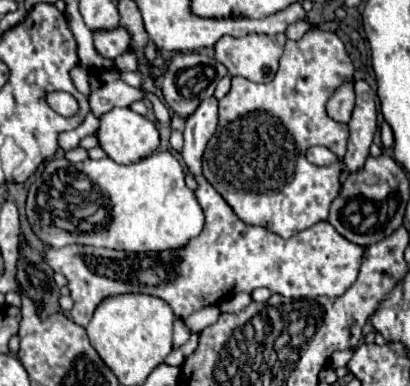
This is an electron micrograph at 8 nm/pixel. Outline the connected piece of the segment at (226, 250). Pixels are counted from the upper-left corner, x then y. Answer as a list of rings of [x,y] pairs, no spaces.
[[[206,98],[196,112],[188,116],[184,128],[184,164],[194,172],[200,188],[196,198],[206,214],[206,224],[200,238],[194,238],[184,250],[152,252],[152,254],[128,254],[94,246],[46,246],[44,256],[54,272],[60,272],[68,280],[68,288],[74,300],[72,320],[86,328],[94,310],[104,298],[118,294],[148,294],[158,296],[170,304],[174,316],[188,318],[192,312],[216,304],[222,298],[230,298],[238,292],[252,292],[260,286],[270,288],[276,294],[290,298],[316,298],[316,296],[340,296],[358,278],[360,258],[364,248],[348,242],[328,222],[284,240],[264,226],[252,226],[242,222],[228,202],[202,178],[202,154],[216,132],[218,100]]]

